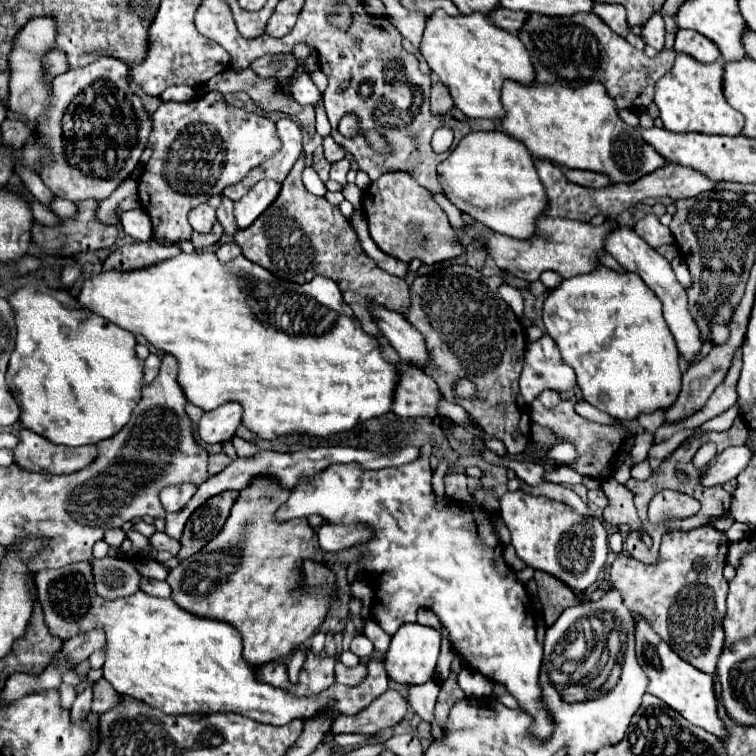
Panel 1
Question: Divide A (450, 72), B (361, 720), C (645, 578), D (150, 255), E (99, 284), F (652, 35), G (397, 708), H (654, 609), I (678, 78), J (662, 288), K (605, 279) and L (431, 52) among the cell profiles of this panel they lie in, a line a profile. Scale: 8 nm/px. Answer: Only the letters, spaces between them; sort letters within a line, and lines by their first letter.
A L
B G
C H
D
E
F
I
J
K

